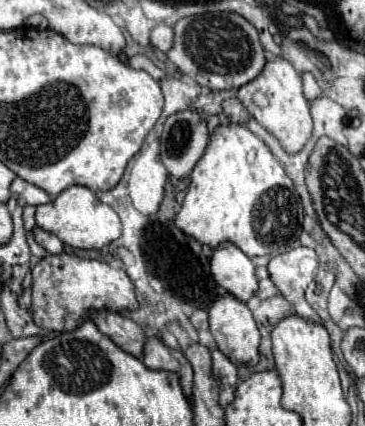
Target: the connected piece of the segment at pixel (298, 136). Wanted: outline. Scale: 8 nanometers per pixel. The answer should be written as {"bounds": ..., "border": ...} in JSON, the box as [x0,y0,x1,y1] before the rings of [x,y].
{"bounds":[238,57,312,153],"border":[[[284,57],[268,59],[262,73],[250,83],[240,87],[238,99],[244,103],[250,115],[282,143],[286,153],[298,153],[310,139],[312,135],[310,105],[308,99],[304,97],[298,71]]]}

